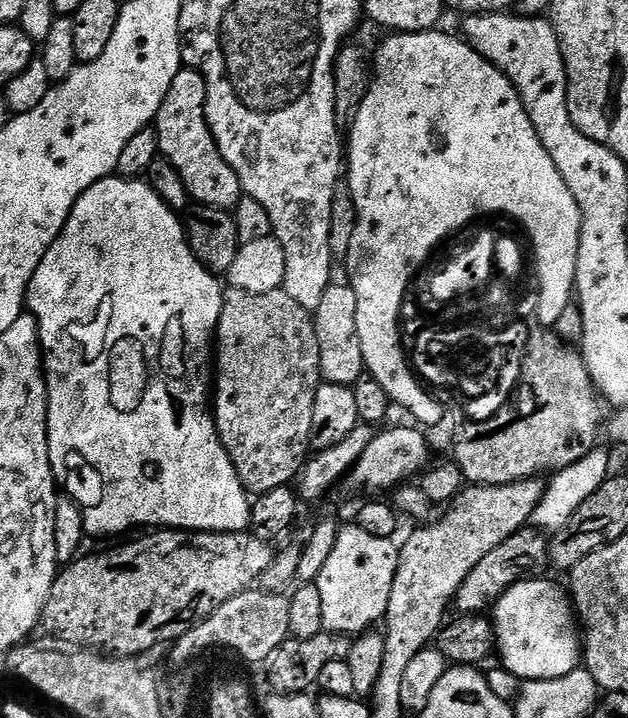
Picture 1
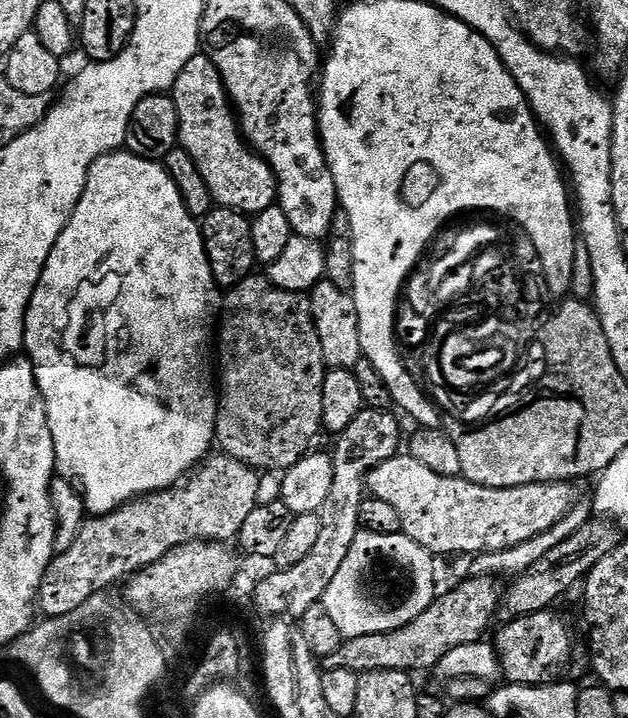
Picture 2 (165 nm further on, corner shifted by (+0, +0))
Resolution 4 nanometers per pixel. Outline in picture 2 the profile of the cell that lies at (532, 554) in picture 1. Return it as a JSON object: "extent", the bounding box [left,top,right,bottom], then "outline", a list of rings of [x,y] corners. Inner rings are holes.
{"extent":[323,575,502,674],"outline":[[[469,575],[457,588],[437,595],[435,602],[414,622],[386,634],[364,634],[362,638],[350,638],[341,643],[340,648],[323,657],[325,669],[350,670],[357,674],[394,670],[395,672],[424,672],[435,669],[443,655],[450,650],[467,644],[478,644],[485,639],[484,631],[493,627],[500,610],[502,584],[499,579],[474,577]]]}

